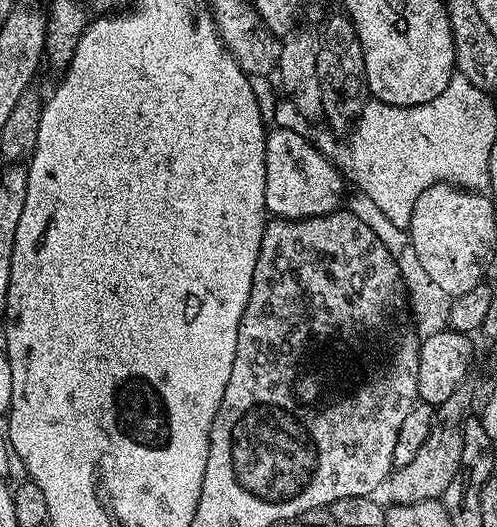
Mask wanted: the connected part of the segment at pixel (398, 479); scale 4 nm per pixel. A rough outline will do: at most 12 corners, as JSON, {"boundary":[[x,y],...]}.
{"boundary":[[471,393],[437,406],[429,439],[383,482],[391,505],[442,498],[461,467]]}

